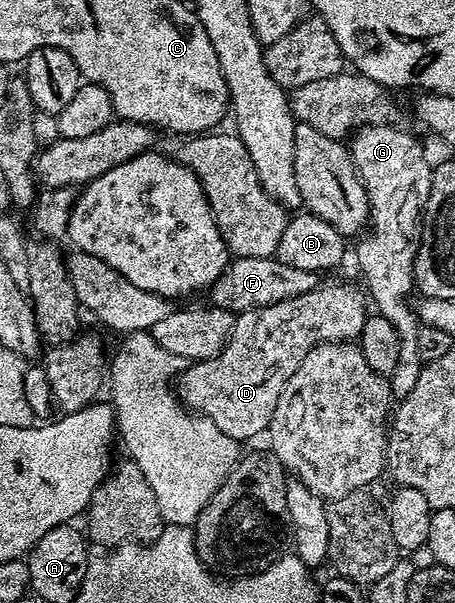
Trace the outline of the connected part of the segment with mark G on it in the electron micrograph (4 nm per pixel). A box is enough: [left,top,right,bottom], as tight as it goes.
[347,125,433,399]

